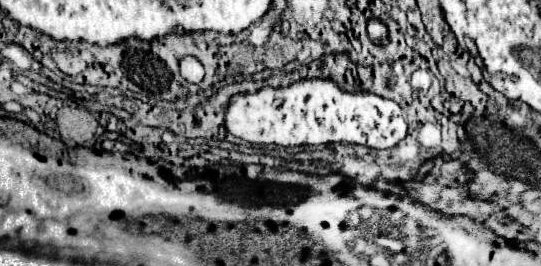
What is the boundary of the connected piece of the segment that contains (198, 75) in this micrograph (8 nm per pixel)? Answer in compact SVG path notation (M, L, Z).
M183 56L183 60L179 60L179 72L187 82L193 82L193 84L203 80L203 66L193 56Z

